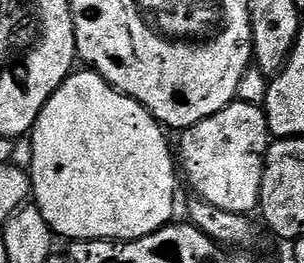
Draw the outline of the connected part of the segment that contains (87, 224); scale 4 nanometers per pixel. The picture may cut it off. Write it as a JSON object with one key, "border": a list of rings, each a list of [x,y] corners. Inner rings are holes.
{"border":[[[73,71],[68,78],[52,93],[51,99],[42,107],[38,115],[36,125],[33,127],[30,140],[32,140],[32,191],[30,194],[34,205],[41,212],[42,218],[49,224],[50,229],[57,238],[68,237],[69,242],[74,241],[133,241],[142,239],[173,220],[172,212],[176,209],[176,173],[178,177],[178,165],[174,160],[174,149],[168,146],[164,138],[165,130],[160,122],[154,120],[133,97],[127,97],[125,93],[119,93],[105,77],[95,71]]]}

